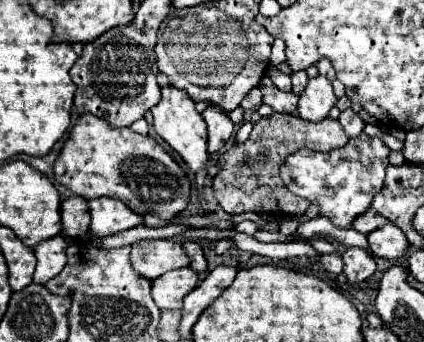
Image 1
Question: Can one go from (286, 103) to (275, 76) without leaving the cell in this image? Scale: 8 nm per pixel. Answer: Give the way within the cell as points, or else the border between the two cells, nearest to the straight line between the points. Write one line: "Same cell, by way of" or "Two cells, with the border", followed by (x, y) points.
Two cells, with the border (268, 76), (268, 78), (274, 83), (274, 86), (282, 90), (282, 92), (288, 93), (292, 91)

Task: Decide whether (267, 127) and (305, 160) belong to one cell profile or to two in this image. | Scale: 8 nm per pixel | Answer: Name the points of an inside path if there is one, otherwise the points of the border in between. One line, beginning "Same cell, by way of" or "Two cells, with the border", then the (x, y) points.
Two cells, with the border (280, 175), (280, 166), (286, 161), (288, 156), (298, 152), (298, 150), (331, 151)

